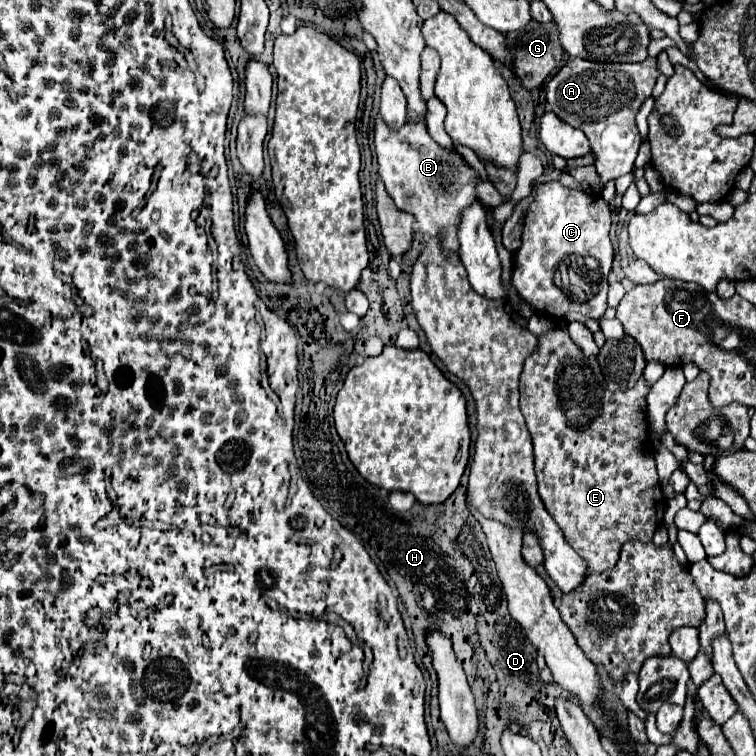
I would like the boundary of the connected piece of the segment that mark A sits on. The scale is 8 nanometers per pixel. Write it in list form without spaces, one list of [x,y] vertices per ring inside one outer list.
[[[570,58],[556,76],[550,78],[550,82],[546,84],[546,96],[548,96],[548,108],[564,122],[568,122],[574,128],[580,128],[588,142],[590,142],[590,150],[596,156],[596,170],[602,178],[602,182],[606,184],[612,178],[618,178],[622,174],[632,172],[634,168],[634,160],[638,156],[638,148],[640,148],[640,132],[636,128],[636,114],[642,106],[642,102],[652,94],[652,88],[656,84],[658,78],[658,70],[656,70],[656,58],[646,58],[644,62],[638,64],[614,64],[614,62],[590,62],[584,58]]]

